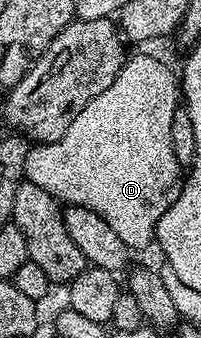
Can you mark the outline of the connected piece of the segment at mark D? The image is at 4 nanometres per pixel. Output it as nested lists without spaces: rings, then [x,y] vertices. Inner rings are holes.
[[[136,54],[133,58],[131,55],[125,61],[124,67],[118,72],[114,84],[110,84],[110,88],[106,88],[106,92],[102,92],[102,96],[94,96],[94,100],[90,100],[90,104],[86,104],[86,108],[82,108],[82,112],[78,112],[78,116],[74,116],[70,128],[66,128],[66,136],[62,136],[51,144],[44,144],[39,148],[29,149],[26,156],[26,164],[24,165],[24,177],[27,181],[38,184],[38,188],[46,191],[51,198],[70,206],[84,206],[87,210],[92,210],[98,216],[102,216],[102,220],[106,220],[106,224],[110,224],[110,228],[114,228],[114,232],[118,232],[118,236],[133,251],[140,250],[143,246],[149,245],[151,247],[156,237],[158,220],[162,218],[166,208],[170,208],[174,204],[174,200],[180,194],[182,185],[182,167],[179,160],[174,156],[174,148],[170,144],[170,124],[174,120],[177,109],[177,75],[175,78],[158,59],[151,58],[148,54]]]

